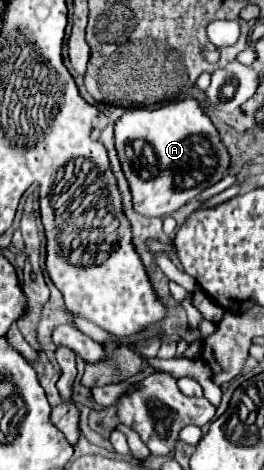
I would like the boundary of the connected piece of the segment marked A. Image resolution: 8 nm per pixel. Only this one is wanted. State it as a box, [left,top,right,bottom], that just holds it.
[114,99,230,217]

